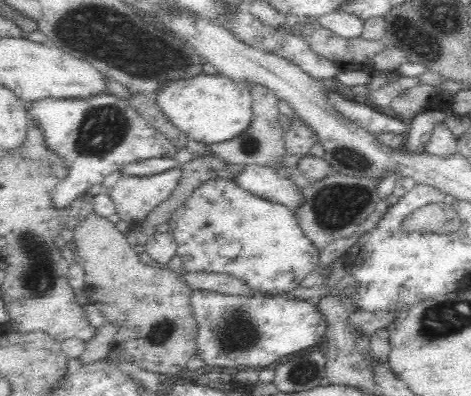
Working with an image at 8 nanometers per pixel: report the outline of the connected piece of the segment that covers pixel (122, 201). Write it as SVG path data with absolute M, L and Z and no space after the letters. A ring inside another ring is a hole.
M179 165L171 167L162 173L148 177L122 177L108 190L115 203L115 213L121 220L129 224L137 224L144 219L159 203L166 201L176 189L180 181L182 170Z

